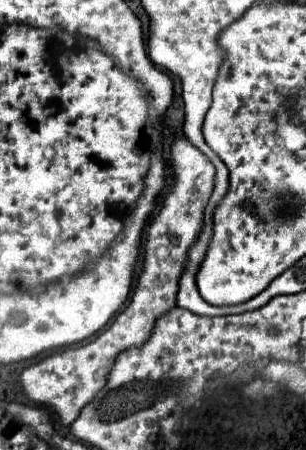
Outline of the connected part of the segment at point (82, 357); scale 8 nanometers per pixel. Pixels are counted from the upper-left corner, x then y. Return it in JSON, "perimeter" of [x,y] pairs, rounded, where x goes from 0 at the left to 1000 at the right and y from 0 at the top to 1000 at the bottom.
{"perimeter":[[[588,304],[562,327],[562,371],[575,384],[575,411],[542,433],[536,456],[516,478],[503,478],[484,522],[477,522],[477,562],[471,562],[471,602],[451,616],[444,647],[431,656],[425,678],[373,709],[353,736],[333,736],[294,762],[216,776],[203,784],[176,784],[92,820],[72,824],[65,851],[92,878],[124,900],[163,904],[183,931],[203,944],[235,944],[261,913],[320,878],[320,869],[346,856],[346,838],[379,802],[379,793],[412,780],[471,767],[490,753],[510,713],[575,682],[582,624],[601,607],[614,558],[641,540],[660,500],[667,500],[667,464],[699,424],[699,367],[673,353],[641,327],[614,318],[614,309]]]}

